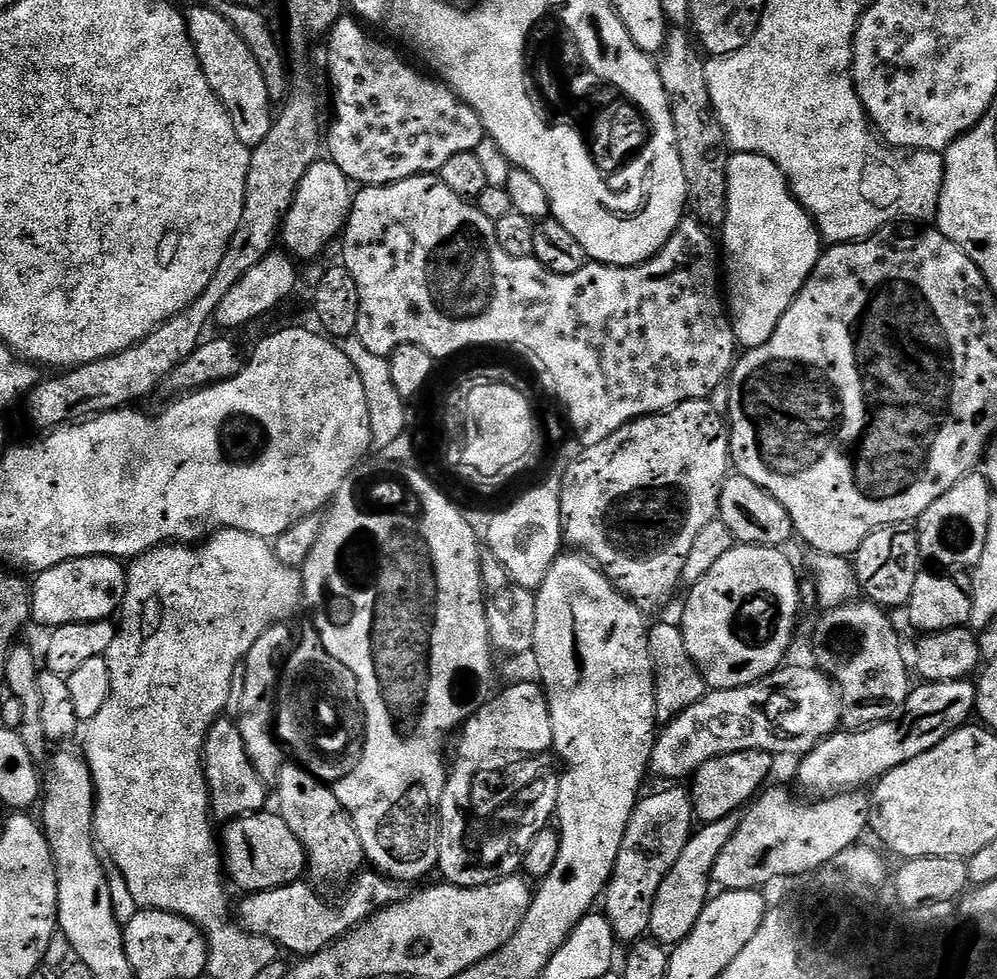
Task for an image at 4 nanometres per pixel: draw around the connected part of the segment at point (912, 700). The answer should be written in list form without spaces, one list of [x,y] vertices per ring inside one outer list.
[[[971,679],[954,682],[920,682],[909,691],[908,700],[891,720],[884,720],[872,728],[858,732],[837,730],[825,738],[811,752],[804,753],[799,761],[796,780],[812,798],[827,798],[842,792],[863,789],[886,775],[894,766],[926,754],[951,732],[965,727],[976,711],[976,685]]]

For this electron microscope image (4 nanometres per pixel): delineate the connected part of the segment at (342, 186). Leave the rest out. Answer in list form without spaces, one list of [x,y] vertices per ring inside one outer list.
[[[321,158],[311,164],[298,186],[296,196],[292,199],[290,210],[284,216],[283,247],[297,261],[314,259],[335,236],[337,239],[343,233],[344,226],[348,223],[348,213],[352,211],[353,199],[353,185],[331,160]]]

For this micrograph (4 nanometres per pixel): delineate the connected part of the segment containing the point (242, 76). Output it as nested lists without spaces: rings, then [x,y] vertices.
[[[197,6],[187,9],[186,23],[188,37],[192,39],[200,68],[206,74],[206,82],[210,82],[210,90],[214,90],[214,94],[230,114],[234,122],[234,134],[238,134],[238,142],[242,142],[250,150],[256,148],[258,142],[262,142],[262,138],[270,134],[274,102],[268,97],[268,83],[254,54],[250,54],[246,42],[242,42],[232,24],[211,8]]]

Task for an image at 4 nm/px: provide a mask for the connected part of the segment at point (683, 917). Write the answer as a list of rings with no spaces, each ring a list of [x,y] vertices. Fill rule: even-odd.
[[[743,811],[730,814],[721,821],[701,823],[686,842],[686,850],[678,857],[678,862],[666,874],[662,886],[658,886],[658,894],[654,898],[654,910],[650,910],[651,939],[657,944],[675,946],[680,944],[694,930],[694,922],[702,918],[702,910],[710,899],[710,885],[714,862],[718,862],[718,854],[722,854],[722,846],[734,838],[734,830],[742,826]]]

